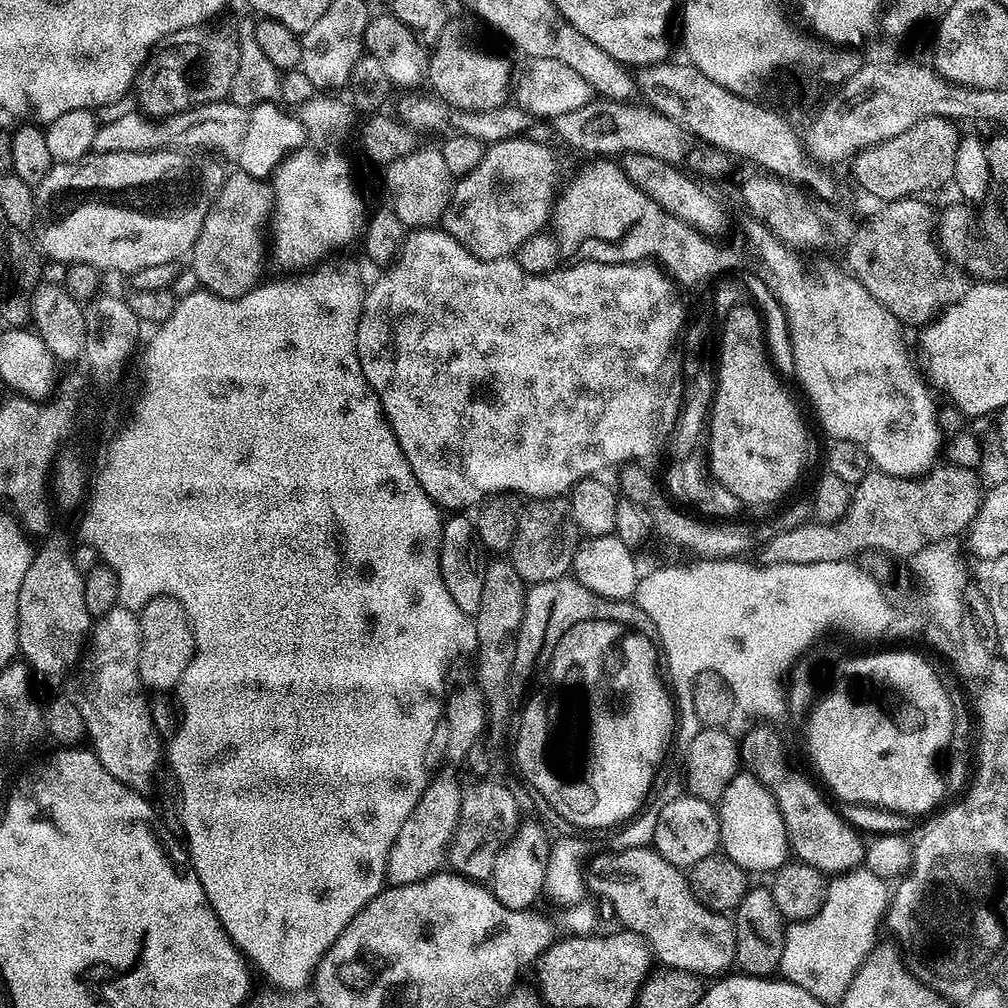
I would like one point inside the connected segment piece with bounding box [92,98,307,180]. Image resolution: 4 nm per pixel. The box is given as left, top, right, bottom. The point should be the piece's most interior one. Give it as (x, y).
(260, 137)

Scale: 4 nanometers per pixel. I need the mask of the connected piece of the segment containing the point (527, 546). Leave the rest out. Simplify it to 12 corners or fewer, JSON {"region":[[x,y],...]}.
{"region":[[568,498],[520,509],[510,559],[525,585],[569,575],[578,529]]}

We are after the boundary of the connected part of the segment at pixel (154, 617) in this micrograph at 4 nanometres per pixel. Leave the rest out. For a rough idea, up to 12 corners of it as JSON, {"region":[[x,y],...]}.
{"region":[[172,596],[139,609],[140,683],[172,690],[196,653]]}

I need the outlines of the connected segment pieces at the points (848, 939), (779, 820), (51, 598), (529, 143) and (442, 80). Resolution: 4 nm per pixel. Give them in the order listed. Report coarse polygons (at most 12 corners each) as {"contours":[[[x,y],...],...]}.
{"contours":[[[867,870],[789,923],[778,972],[839,1005],[878,943],[890,888]],[[751,771],[718,802],[723,855],[749,874],[790,856],[778,802]],[[64,536],[33,553],[17,647],[58,676],[91,631],[83,573]],[[489,143],[455,181],[443,231],[479,260],[549,223],[556,156]],[[456,23],[430,52],[431,87],[472,114],[507,105],[507,62]]]}

